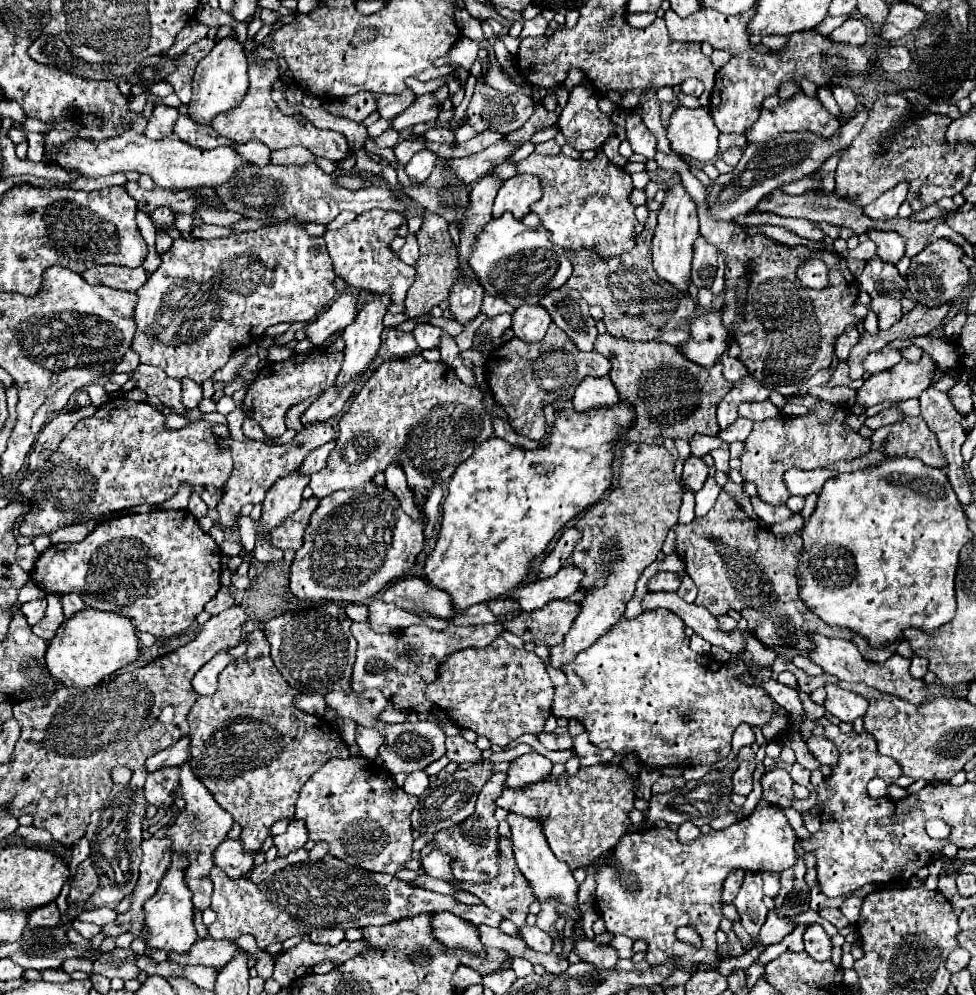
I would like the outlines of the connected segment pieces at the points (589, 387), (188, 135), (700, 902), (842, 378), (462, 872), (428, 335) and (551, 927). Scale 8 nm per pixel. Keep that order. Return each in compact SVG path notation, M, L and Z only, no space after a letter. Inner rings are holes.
M609 376L585 378L577 386L575 396L573 396L573 408L577 412L587 412L587 410L601 408L601 406L615 406L617 402L619 402L619 396Z
M189 114L179 116L179 122L175 124L175 134L177 138L183 138L183 142L191 142L191 146L199 146L203 150L215 146L231 146L231 142L219 136L209 124L199 124Z
M761 800L749 818L725 830L701 834L691 844L679 844L677 834L669 828L629 832L619 840L619 846L615 846L613 860L595 874L599 914L609 932L625 934L631 940L645 940L645 960L651 964L659 966L673 960L677 970L687 970L691 974L699 970L699 964L717 970L721 960L717 958L715 932L723 918L721 894L725 878L737 868L751 872L783 872L797 862L797 842L799 838L783 810L767 800ZM687 924L695 926L703 938L703 952L677 942L675 930Z
M839 362L831 380L827 384L823 384L823 388L833 388L833 386L848 386L854 390L858 390L865 380L861 379L861 384L856 384L855 381L849 378L849 367L847 362Z
M495 772L487 780L483 790L479 792L475 814L471 814L471 818L459 826L451 826L447 830L437 832L431 842L435 848L445 850L453 858L453 874L457 880L479 884L479 882L487 882L487 880L495 878L495 874L497 874L495 856L497 856L499 834L497 834L497 820L493 818L493 814L495 814L493 802L501 796L501 790L505 790L505 776L507 776L507 772Z
M419 322L413 328L413 336L419 344L419 348L435 348L439 346L439 336L441 336L441 328L429 324L429 322Z
M549 898L547 902L541 902L541 910L537 914L537 922L535 926L541 928L543 932L547 932L551 936L553 942L563 942L563 934L555 928L557 920L559 920L559 912L557 912L557 906L559 906L559 898Z

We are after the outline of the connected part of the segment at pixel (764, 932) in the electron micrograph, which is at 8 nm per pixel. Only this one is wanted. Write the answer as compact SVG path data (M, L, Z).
M769 910L769 916L767 916L767 922L763 924L761 932L759 932L759 942L769 946L769 944L777 944L781 942L787 934L793 932L797 924L791 922L789 918L785 916L779 916L775 910Z

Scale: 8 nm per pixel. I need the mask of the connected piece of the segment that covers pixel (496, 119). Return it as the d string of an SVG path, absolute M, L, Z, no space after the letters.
M477 82L475 94L467 108L467 120L459 128L455 128L455 140L465 142L465 140L481 134L483 130L495 130L505 136L509 132L519 130L531 114L533 114L533 98L529 94L501 94L499 90L491 88L489 84Z

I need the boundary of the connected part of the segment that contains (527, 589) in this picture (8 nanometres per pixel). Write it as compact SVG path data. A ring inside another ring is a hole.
M575 564L563 566L555 576L543 578L539 582L529 582L527 586L517 588L511 598L515 598L521 606L521 610L539 610L545 606L545 602L555 598L567 598L575 594L583 582L585 574Z

